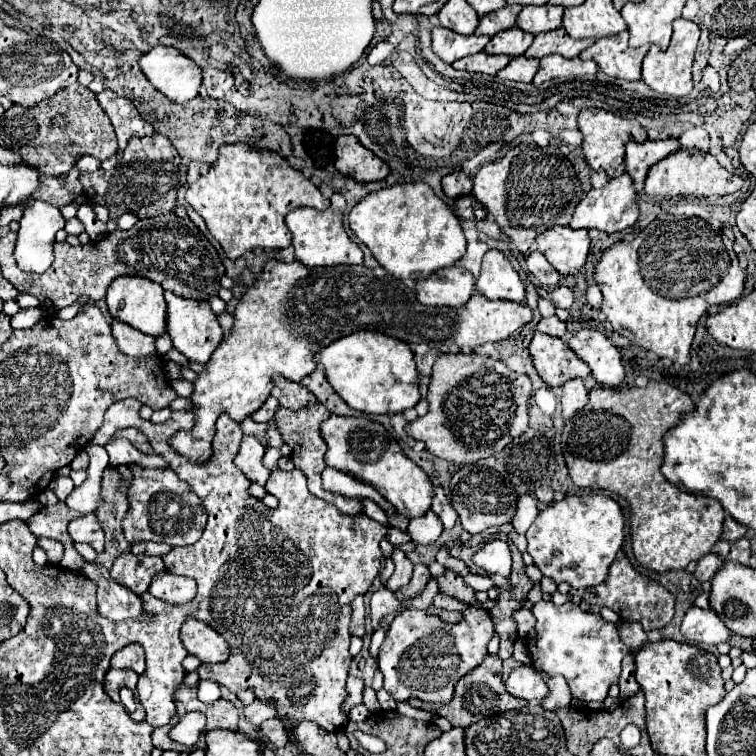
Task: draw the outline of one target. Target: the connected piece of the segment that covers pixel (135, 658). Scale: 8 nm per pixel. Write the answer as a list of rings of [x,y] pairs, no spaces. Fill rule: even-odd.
[[[136,643],[126,645],[124,649],[120,649],[120,651],[112,657],[110,665],[112,665],[114,669],[132,669],[132,671],[136,671],[136,673],[140,675],[140,673],[144,673],[144,667],[146,667],[146,665],[144,665],[144,651],[142,651],[142,647],[136,645]]]

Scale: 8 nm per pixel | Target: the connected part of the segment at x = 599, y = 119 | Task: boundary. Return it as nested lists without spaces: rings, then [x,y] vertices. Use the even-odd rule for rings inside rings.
[[[582,109],[578,115],[578,125],[584,135],[582,155],[594,171],[616,169],[624,161],[624,145],[628,139],[634,139],[638,143],[644,143],[648,139],[646,129],[636,119],[626,119],[604,109]]]

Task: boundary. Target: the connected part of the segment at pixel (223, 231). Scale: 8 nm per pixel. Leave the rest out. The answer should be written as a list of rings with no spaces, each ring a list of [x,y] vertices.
[[[246,143],[222,145],[218,161],[206,175],[194,181],[186,191],[186,201],[204,219],[210,235],[220,243],[230,259],[242,257],[254,249],[284,249],[292,237],[284,217],[298,207],[326,209],[330,201],[298,169],[290,167],[274,151],[252,149]]]

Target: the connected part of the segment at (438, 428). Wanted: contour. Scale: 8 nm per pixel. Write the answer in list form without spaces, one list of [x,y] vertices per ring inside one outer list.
[[[446,353],[434,363],[434,371],[428,385],[428,413],[416,417],[406,425],[406,435],[426,443],[426,449],[450,463],[476,463],[490,455],[500,453],[514,437],[528,429],[528,401],[530,401],[530,379],[528,375],[510,371],[502,361],[490,359],[476,353]]]

